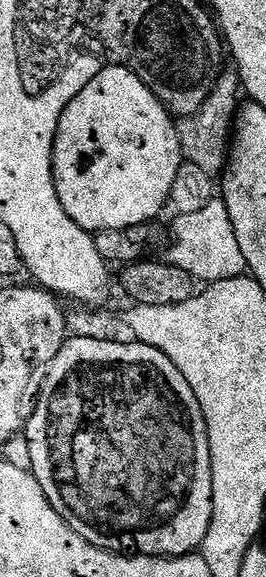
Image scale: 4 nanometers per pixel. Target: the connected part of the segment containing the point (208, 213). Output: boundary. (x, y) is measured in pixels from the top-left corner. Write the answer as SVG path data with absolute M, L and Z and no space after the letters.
M221 199L208 203L204 211L192 211L192 215L178 215L173 219L174 237L178 242L168 254L171 265L188 271L188 275L192 275L198 283L236 279L247 272L244 251L240 251L232 219L228 219L228 207Z

